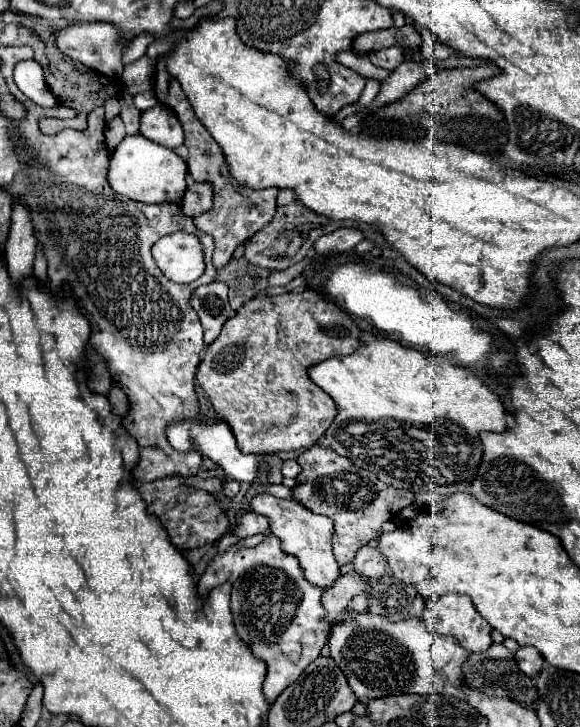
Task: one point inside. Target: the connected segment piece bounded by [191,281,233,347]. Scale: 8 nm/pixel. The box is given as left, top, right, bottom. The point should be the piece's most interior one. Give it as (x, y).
(211, 302)

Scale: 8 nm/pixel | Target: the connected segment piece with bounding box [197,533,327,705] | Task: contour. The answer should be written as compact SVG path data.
M265 533L265 539L251 549L231 547L227 553L215 555L197 583L199 601L203 603L209 591L227 583L227 579L231 583L235 629L251 653L267 665L265 699L273 705L327 645L327 615L321 605L323 591L305 579L299 559L283 553L279 539L271 533Z

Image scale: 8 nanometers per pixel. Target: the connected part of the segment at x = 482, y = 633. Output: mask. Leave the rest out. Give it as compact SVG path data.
M447 593L439 597L425 611L425 623L431 633L455 637L457 645L469 653L481 653L493 643L491 625L477 613L467 595Z

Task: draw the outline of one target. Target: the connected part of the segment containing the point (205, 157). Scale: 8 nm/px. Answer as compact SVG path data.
M159 57L157 61L157 79L155 79L155 95L159 99L159 103L169 105L175 115L179 117L179 123L185 131L185 147L189 149L189 175L193 177L193 181L197 183L211 183L213 187L213 207L207 213L201 213L195 217L195 227L203 233L211 233L215 237L215 257L213 257L213 265L215 269L221 269L227 265L227 261L233 255L233 249L237 245L241 245L241 241L245 243L247 239L251 239L259 229L263 229L275 215L275 197L277 197L277 189L265 189L265 191L243 191L241 187L237 187L237 183L229 177L223 153L219 149L219 145L213 141L213 137L207 133L207 129L203 129L203 125L199 123L199 119L195 117L185 93L181 91L179 83L167 73L165 69L165 57Z

